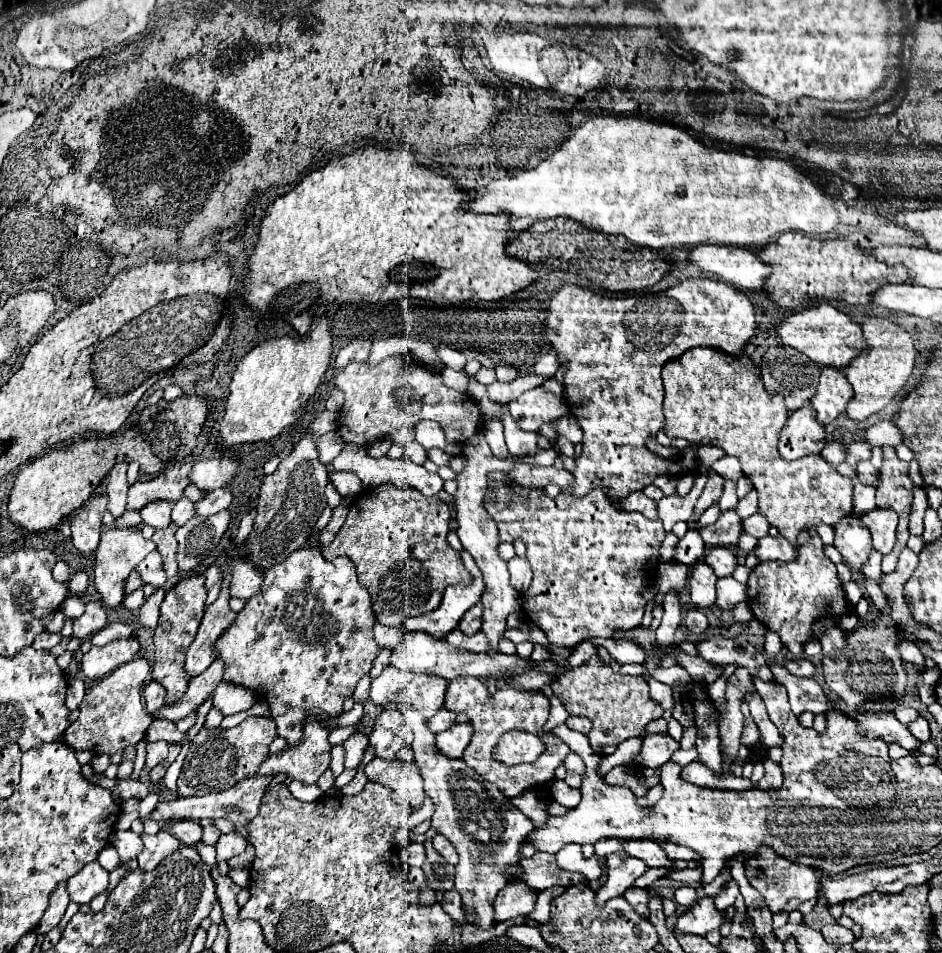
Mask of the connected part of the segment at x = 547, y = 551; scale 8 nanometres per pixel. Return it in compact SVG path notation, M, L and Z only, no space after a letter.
M490 482L484 508L498 524L500 542L520 538L526 544L526 558L534 578L528 592L522 594L522 610L546 634L550 644L576 646L588 638L612 638L616 630L630 630L642 624L644 598L640 592L652 582L656 556L666 536L662 520L650 520L640 512L620 514L600 488L590 490L582 498L568 492L550 498L540 488Z

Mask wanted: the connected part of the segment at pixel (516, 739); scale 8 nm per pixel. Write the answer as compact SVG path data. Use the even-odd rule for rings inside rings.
M510 730L504 738L498 740L494 750L494 760L504 762L506 766L534 762L544 752L544 742L536 734L528 734L524 730Z

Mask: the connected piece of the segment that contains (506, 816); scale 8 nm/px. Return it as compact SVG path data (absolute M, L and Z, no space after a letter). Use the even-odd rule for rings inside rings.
M404 710L404 716L408 724L412 724L412 746L416 752L416 764L424 778L426 796L434 802L432 828L444 834L460 856L460 862L456 864L456 890L462 896L462 910L464 914L476 914L476 918L480 918L476 924L478 928L492 928L492 902L508 884L500 870L504 870L508 862L516 862L516 858L520 858L518 850L524 838L534 830L534 824L526 814L520 814L520 810L512 806L508 796L464 766L462 760L444 758L434 746L434 734L428 730L426 720L418 712Z

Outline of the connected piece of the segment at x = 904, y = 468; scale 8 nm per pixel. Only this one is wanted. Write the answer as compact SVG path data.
M884 446L884 466L880 470L880 488L876 492L876 506L896 510L900 518L896 543L893 550L883 556L881 570L883 574L894 572L898 557L908 540L908 514L912 504L912 480L908 478L908 464L898 460L896 452L890 446Z

